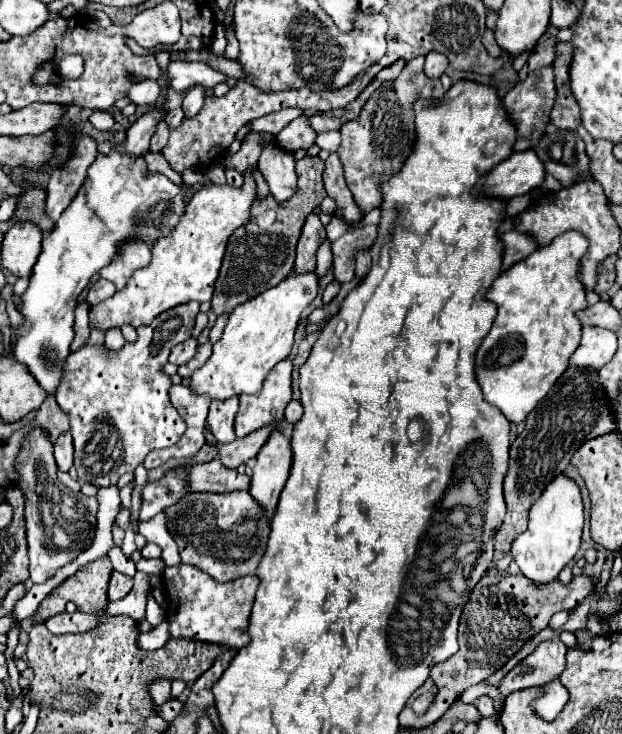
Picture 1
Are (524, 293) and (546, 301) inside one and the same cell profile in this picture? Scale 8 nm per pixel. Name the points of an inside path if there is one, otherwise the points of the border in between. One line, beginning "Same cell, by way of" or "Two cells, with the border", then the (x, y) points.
Same cell, by way of (535, 296)

